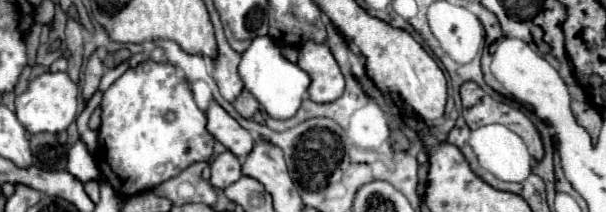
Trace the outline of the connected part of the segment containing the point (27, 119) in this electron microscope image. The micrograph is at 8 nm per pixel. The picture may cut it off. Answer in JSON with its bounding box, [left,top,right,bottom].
[16,73,78,133]

